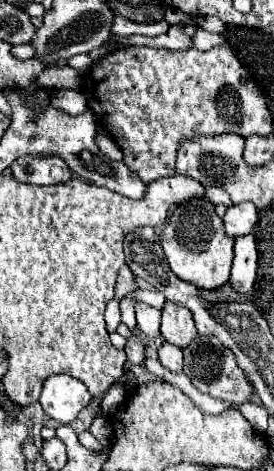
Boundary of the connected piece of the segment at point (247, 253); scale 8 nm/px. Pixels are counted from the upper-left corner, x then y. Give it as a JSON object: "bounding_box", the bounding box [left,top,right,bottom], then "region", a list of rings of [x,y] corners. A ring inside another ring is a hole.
{"bounding_box":[230,235,258,297],"region":[[[254,235],[236,237],[230,285],[238,293],[250,297],[254,293],[254,285],[256,285],[256,269],[258,269],[258,251],[256,251]]]}

